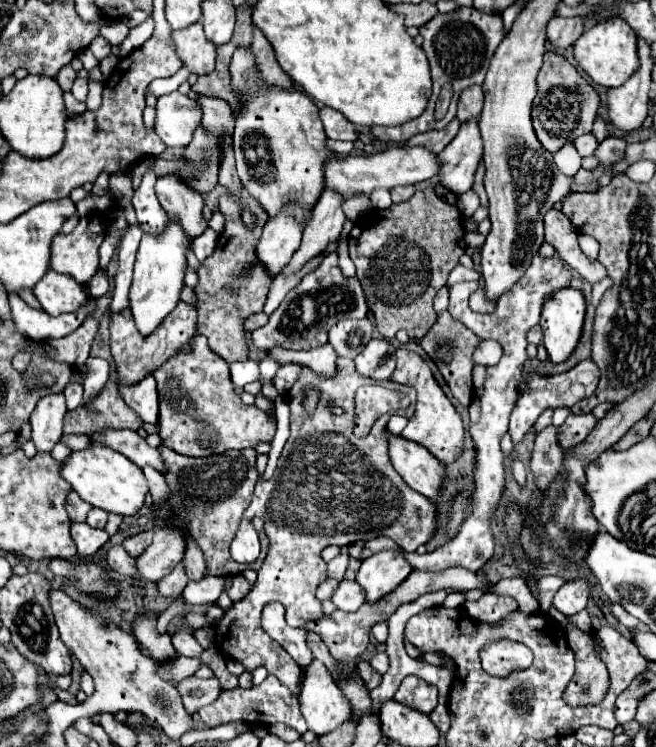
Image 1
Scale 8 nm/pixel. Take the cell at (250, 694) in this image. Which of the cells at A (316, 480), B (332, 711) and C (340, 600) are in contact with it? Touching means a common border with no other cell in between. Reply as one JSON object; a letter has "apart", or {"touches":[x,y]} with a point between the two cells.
{"A":{"touches":[284,685]},"B":{"touches":[302,714]},"C":"apart"}

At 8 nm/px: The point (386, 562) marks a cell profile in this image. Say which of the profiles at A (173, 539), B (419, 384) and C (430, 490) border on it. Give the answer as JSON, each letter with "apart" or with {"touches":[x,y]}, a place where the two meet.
{"A":"apart","B":"apart","C":"apart"}

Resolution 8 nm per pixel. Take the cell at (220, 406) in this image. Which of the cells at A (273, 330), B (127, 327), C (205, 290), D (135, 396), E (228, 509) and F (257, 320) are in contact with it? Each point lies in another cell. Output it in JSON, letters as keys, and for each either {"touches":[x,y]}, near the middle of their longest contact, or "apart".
{"A":"apart","B":{"touches":[166,360]},"C":{"touches":[210,348]},"D":{"touches":[157,397]},"E":{"touches":[204,456]},"F":"apart"}

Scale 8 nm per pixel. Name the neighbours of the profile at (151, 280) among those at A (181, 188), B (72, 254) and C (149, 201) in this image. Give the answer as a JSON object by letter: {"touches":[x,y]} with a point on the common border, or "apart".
{"A":{"touches":[182,226]},"B":"apart","C":{"touches":[157,232]}}

